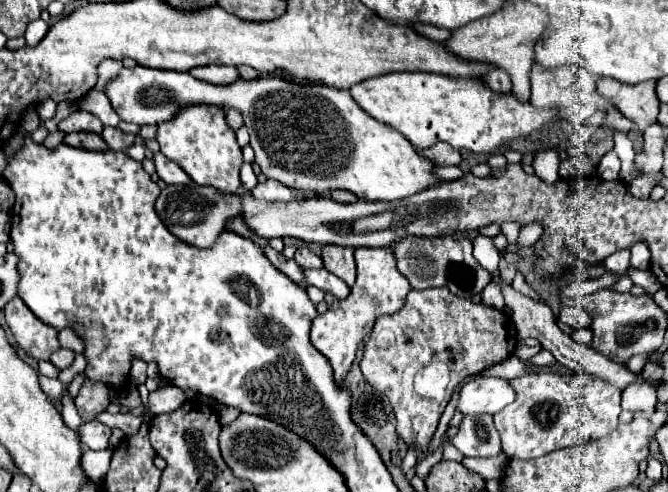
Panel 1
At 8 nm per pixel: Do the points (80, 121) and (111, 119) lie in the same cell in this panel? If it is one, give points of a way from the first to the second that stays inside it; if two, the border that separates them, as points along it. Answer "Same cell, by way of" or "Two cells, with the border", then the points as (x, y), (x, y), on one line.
Two cells, with the border (79, 109), (90, 112), (95, 116), (98, 116), (101, 119), (101, 122), (104, 124), (104, 126)

